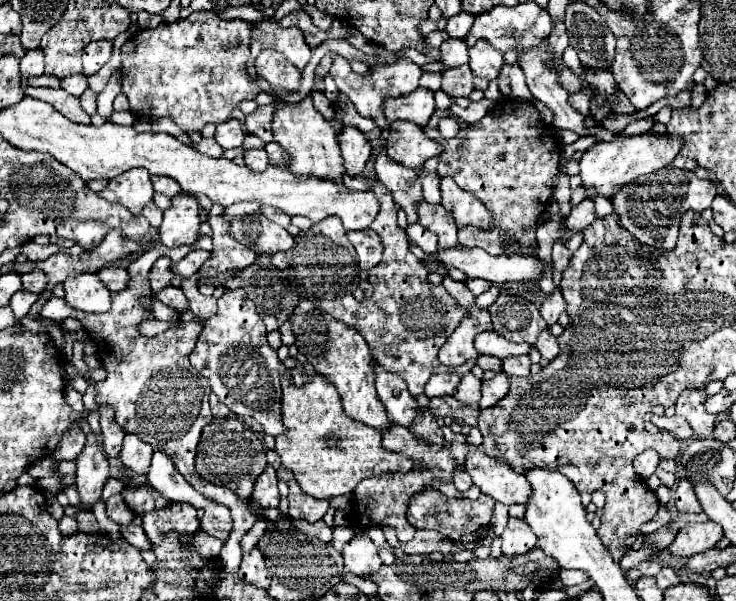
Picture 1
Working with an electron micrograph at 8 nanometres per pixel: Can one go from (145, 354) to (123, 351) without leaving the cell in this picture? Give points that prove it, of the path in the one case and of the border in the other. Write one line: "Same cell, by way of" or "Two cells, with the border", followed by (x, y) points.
Same cell, by way of (124, 355)

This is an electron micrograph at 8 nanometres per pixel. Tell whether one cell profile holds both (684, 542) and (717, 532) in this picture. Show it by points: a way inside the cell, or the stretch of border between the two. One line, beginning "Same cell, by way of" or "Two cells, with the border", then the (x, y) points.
Same cell, by way of (703, 545)

